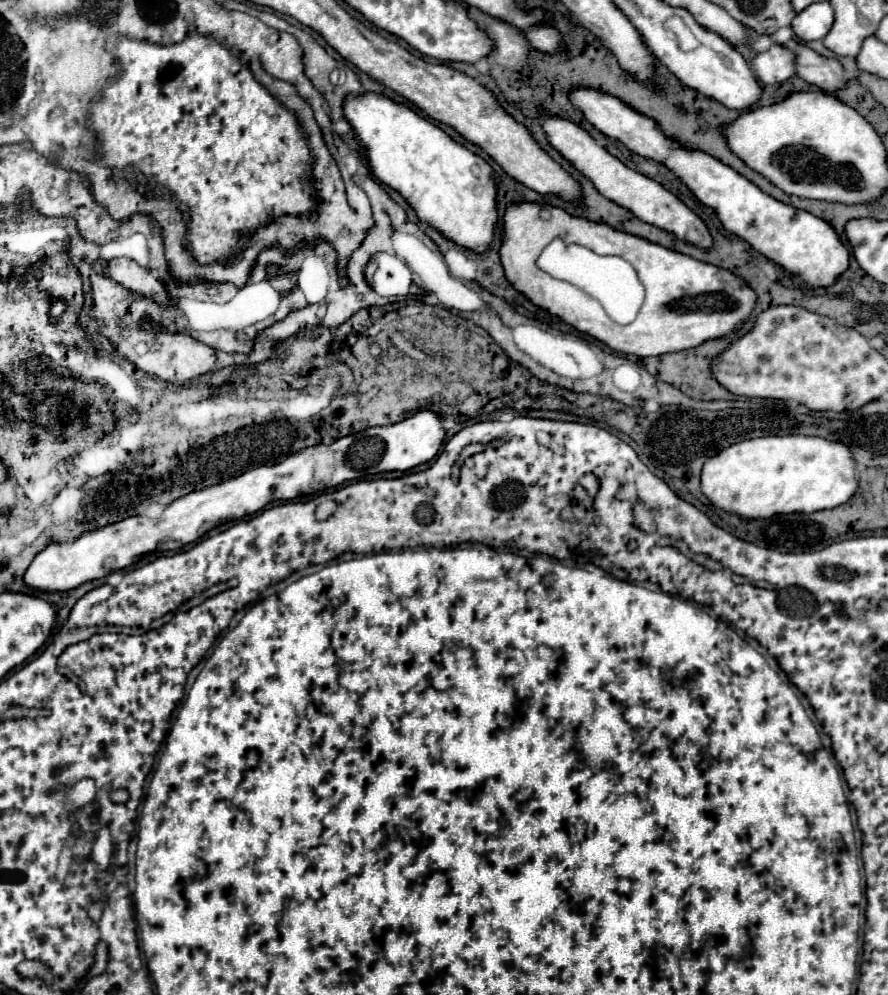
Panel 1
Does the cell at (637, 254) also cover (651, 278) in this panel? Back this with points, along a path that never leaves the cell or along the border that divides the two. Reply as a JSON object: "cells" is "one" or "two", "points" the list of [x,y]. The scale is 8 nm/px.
{"cells":"one","points":[[643,266]]}

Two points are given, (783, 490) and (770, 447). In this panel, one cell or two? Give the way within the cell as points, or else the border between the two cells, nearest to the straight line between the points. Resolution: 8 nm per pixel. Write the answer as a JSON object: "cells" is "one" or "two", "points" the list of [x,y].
{"cells":"one","points":[[782,489]]}

